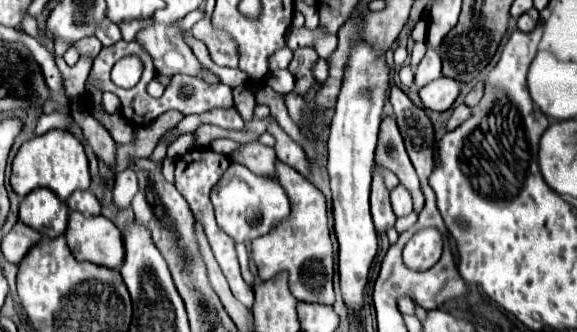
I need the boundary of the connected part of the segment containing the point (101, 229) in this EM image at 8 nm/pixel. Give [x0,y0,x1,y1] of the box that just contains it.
[66,212,124,268]

